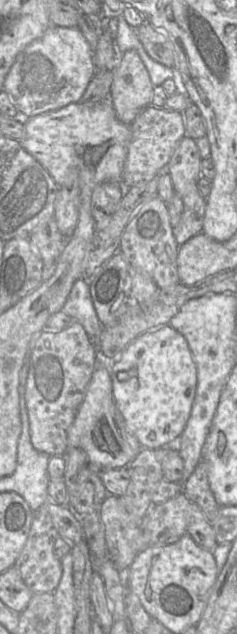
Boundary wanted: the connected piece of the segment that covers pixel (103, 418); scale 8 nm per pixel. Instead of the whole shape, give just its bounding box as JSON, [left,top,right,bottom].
[67,357,137,470]

